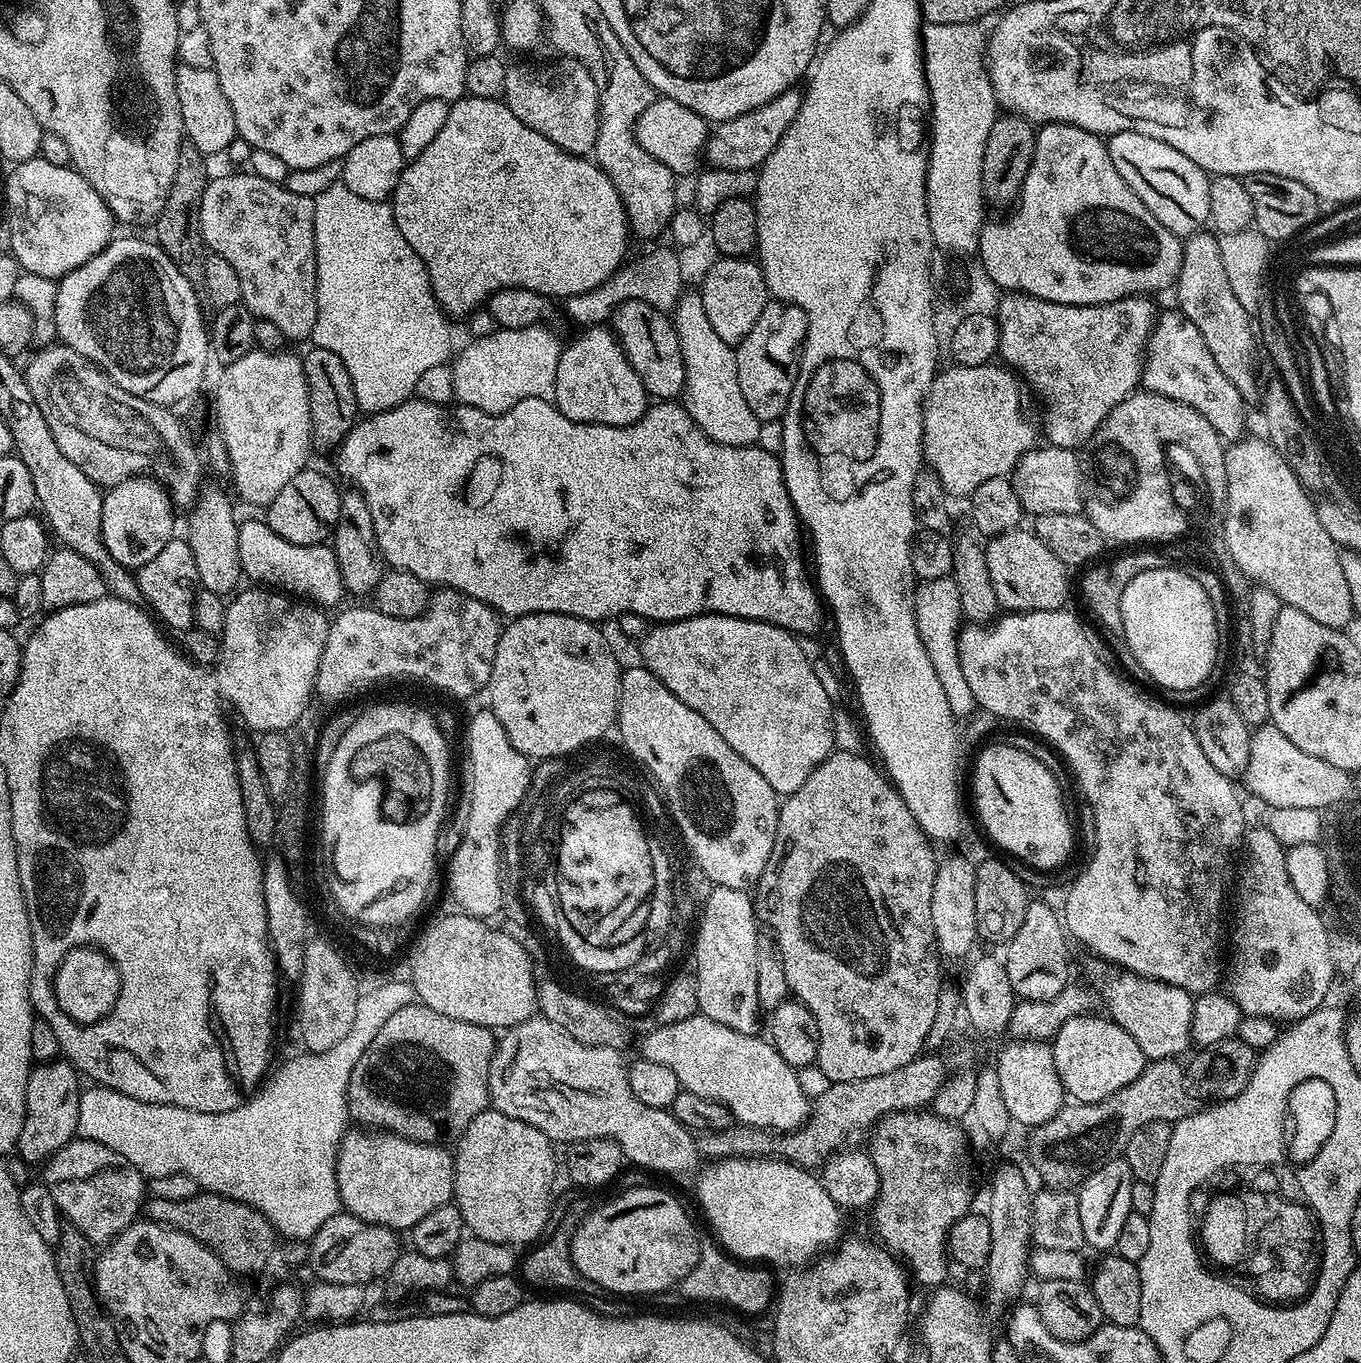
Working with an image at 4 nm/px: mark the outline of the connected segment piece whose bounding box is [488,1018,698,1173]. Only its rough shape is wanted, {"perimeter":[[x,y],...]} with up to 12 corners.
{"perimeter":[[533,1018],[499,1037],[495,1111],[564,1146],[695,1173],[696,1136],[634,1098],[619,1048]]}

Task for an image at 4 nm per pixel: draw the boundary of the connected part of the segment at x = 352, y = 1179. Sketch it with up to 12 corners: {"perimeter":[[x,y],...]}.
{"perimeter":[[345,1131],[343,1211],[411,1230],[453,1203],[455,1155]]}

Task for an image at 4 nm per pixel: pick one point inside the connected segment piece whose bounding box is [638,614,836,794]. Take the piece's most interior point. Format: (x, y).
(752, 681)

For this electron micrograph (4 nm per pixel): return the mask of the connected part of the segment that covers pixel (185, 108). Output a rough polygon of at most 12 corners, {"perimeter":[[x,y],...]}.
{"perimeter":[[177,63],[187,143],[208,158],[237,143],[215,68]]}

